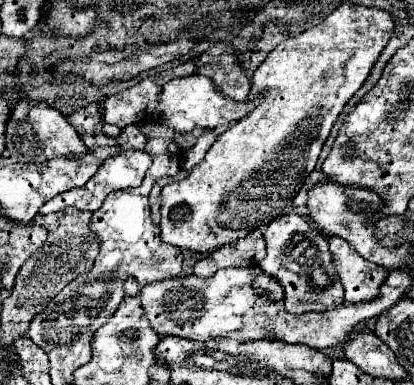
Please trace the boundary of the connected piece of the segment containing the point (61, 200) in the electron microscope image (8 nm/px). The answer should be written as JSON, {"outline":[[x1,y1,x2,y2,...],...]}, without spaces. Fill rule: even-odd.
{"outline":[[124,150,118,156,114,156,112,160,106,160,106,164,100,166,100,170,90,178,88,184,84,184,80,188,72,188,68,192,64,192,62,196,54,196,48,204,44,204,44,208,40,208,40,214,46,216,50,212,58,212,64,206,74,206,74,208,80,208,80,210,94,212,94,210,98,210,102,206,104,198,110,192,114,192,114,190,126,190,126,188,138,188,142,184,142,180,144,180,146,170,150,168,150,164,152,164,150,154,146,154,142,150]]}

